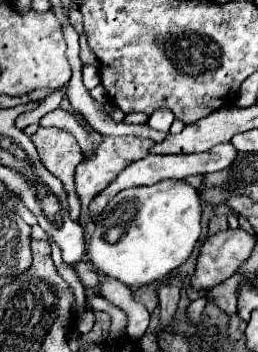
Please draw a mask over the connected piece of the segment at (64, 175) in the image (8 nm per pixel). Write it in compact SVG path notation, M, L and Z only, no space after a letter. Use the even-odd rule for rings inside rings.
M40 127L32 135L32 141L40 153L42 165L62 181L66 189L70 218L78 221L80 199L74 189L74 171L76 165L84 159L78 141L72 133L58 127Z

